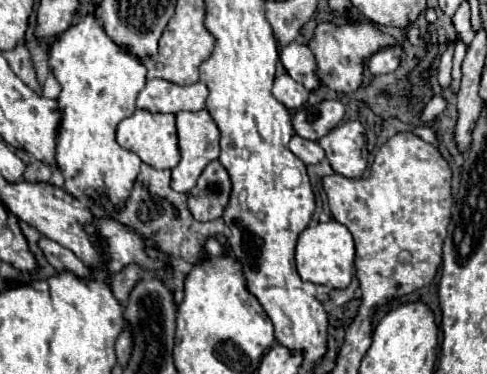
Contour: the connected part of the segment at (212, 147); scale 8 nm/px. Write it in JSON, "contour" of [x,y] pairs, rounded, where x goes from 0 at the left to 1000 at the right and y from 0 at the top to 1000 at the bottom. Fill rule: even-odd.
{"contour":[[[419,291],[415,302],[390,302],[390,297],[374,297],[361,307],[361,340],[366,340],[366,398],[370,398],[370,436],[353,452],[353,484],[349,484],[349,500],[366,516],[386,516],[415,452],[448,425],[452,414],[452,350],[448,350],[448,334],[439,329],[439,318],[431,313],[431,302]]]}

